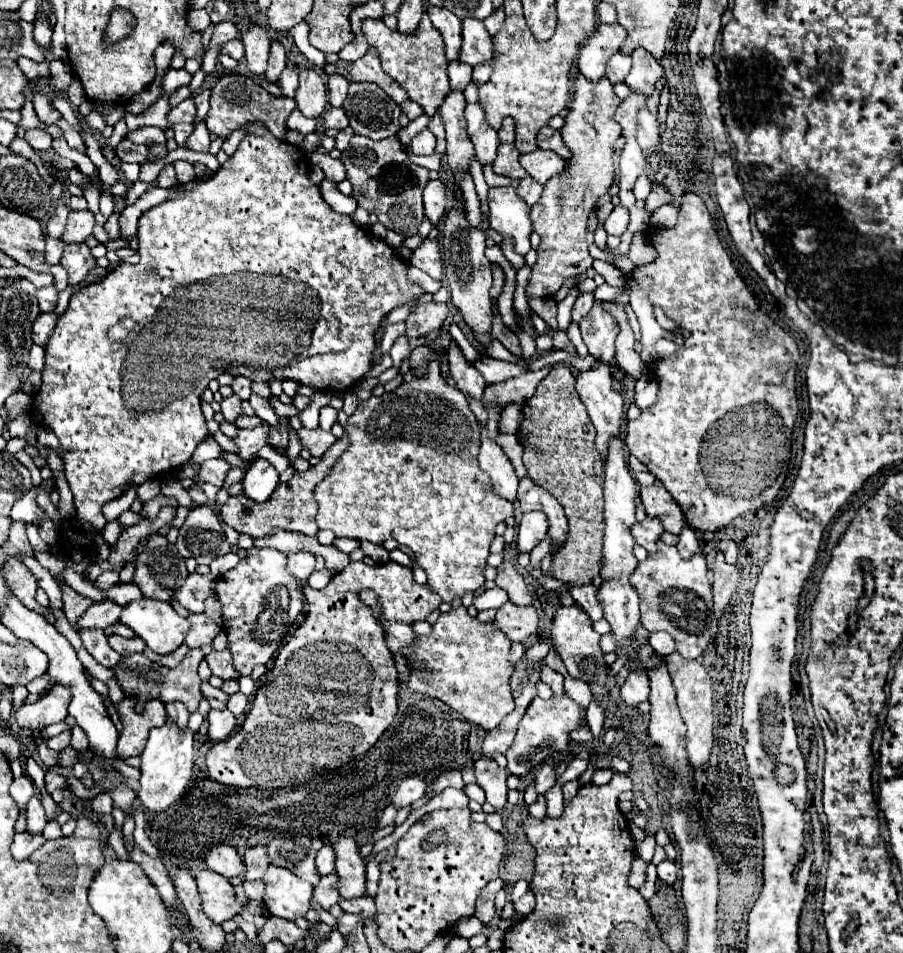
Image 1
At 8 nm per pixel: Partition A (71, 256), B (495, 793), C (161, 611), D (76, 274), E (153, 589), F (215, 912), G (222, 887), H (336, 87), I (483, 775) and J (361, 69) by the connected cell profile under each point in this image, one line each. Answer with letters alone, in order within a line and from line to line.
A D
B I
C
E
F G
H
J

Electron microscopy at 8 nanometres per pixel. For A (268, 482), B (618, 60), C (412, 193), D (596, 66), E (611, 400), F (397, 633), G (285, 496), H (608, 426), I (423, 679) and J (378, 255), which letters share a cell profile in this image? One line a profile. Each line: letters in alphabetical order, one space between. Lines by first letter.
A
B
C
D
E H
F
G
I
J

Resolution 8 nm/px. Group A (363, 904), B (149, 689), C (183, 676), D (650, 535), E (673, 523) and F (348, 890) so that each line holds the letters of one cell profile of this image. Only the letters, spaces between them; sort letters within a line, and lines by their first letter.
A
B C
D
E
F

